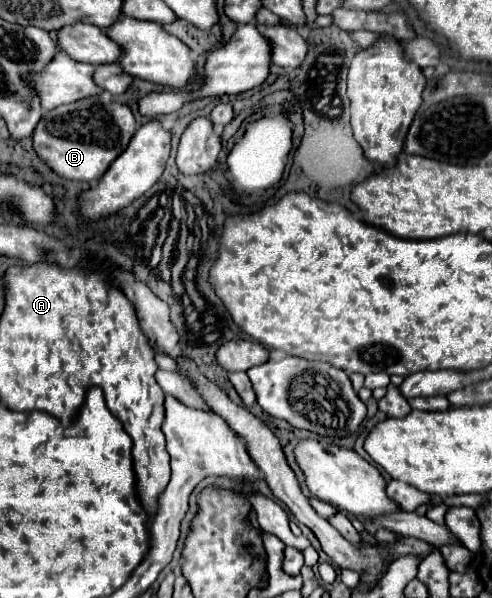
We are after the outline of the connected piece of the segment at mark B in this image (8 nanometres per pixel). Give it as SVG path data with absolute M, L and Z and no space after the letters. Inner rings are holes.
M103 94L47 112L35 128L33 148L59 176L91 182L99 180L111 162L125 152L135 130L137 126L131 108L111 100L109 94Z

